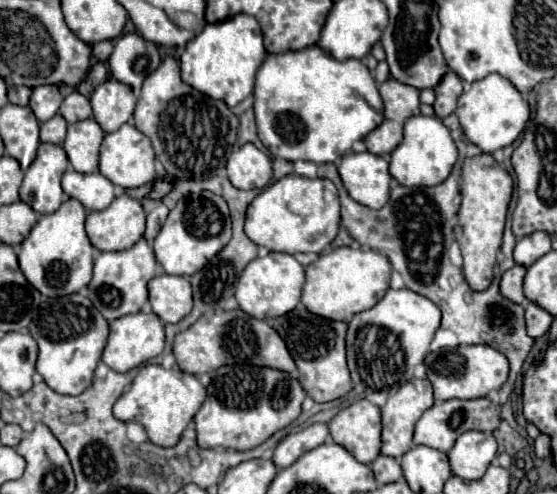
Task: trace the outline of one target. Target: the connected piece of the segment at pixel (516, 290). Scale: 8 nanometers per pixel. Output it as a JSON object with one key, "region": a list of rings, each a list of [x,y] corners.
{"region":[[[514,265],[512,269],[508,269],[500,281],[500,295],[518,305],[526,305],[528,301],[524,299],[524,293],[522,293],[524,275],[526,275],[526,267],[522,267],[522,265]]]}

